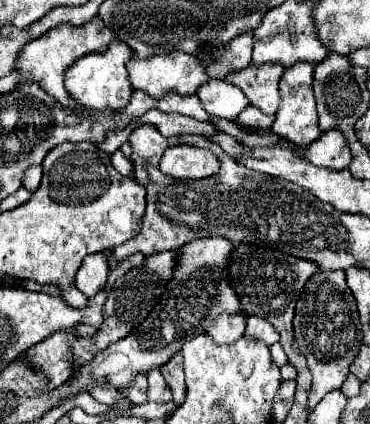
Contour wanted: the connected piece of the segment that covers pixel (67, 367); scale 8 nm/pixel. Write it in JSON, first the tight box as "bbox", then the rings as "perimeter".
{"bbox":[26,331,76,389],"perimeter":[[[72,331],[52,333],[46,341],[26,351],[26,359],[42,373],[48,381],[48,389],[56,389],[66,383],[72,375],[72,353],[70,343],[76,339]]]}

